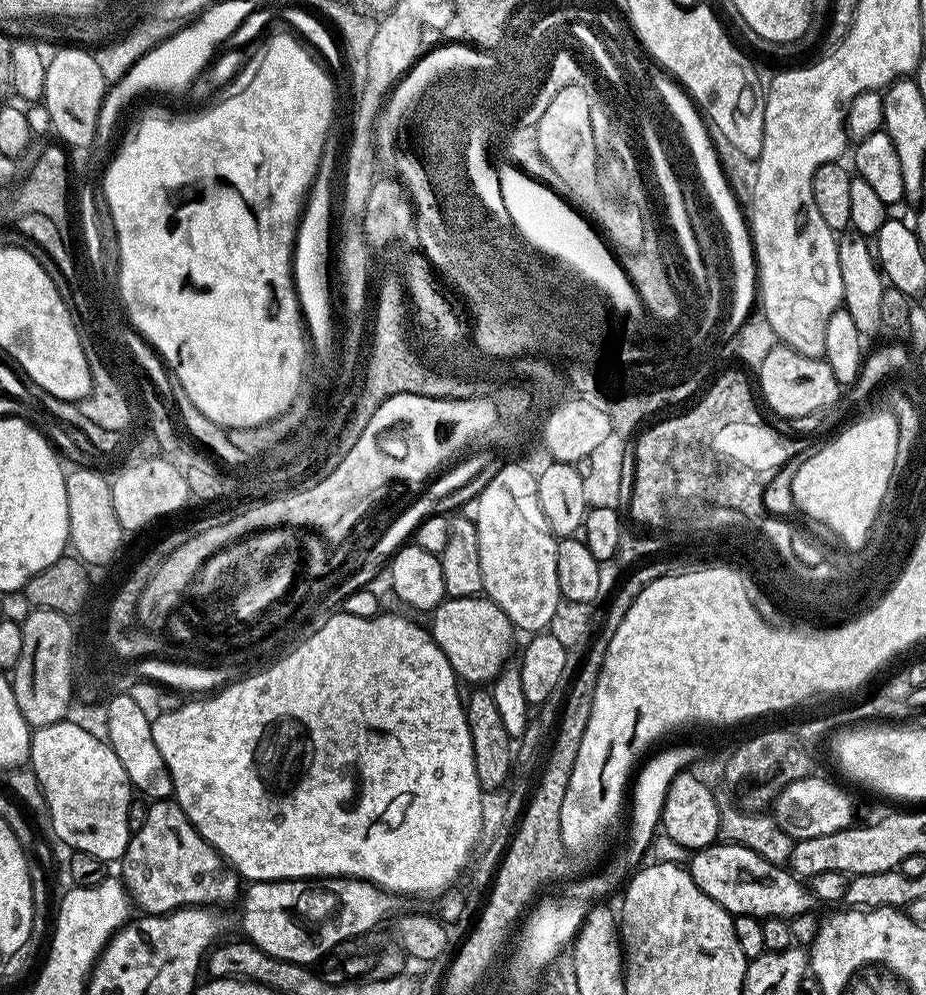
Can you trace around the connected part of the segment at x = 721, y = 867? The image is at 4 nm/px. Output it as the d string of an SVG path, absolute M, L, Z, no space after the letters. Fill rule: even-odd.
M715 842L708 848L691 853L686 864L692 876L694 886L714 898L735 918L738 916L755 916L757 918L791 918L803 916L814 904L814 897L799 879L793 876L787 867L771 864L761 854L747 849L744 845Z

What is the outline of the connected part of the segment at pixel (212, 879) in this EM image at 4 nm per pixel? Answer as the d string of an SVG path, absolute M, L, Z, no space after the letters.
M175 799L153 800L147 807L146 822L142 830L131 833L122 857L122 879L135 907L149 916L165 916L180 908L235 905L242 892L242 877L198 834Z

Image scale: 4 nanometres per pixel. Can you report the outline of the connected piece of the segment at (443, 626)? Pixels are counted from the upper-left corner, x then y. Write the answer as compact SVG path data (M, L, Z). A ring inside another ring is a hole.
M454 596L446 598L431 613L432 641L446 654L457 677L468 686L484 686L495 680L504 660L512 652L514 625L498 605L487 596Z

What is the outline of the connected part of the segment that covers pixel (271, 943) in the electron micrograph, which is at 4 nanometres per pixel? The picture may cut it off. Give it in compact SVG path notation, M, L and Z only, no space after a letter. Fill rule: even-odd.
M313 878L249 883L243 889L238 909L240 928L245 932L241 933L251 943L279 960L312 966L319 956L331 953L353 936L379 929L396 903L395 895L368 880Z

